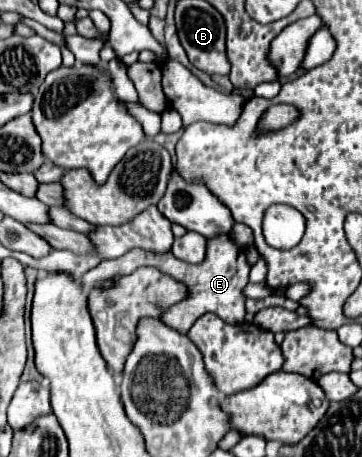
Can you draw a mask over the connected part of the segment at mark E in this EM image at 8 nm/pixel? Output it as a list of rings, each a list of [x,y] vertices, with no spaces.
[[[221,234],[217,238],[211,238],[207,242],[207,256],[205,256],[205,260],[201,264],[183,262],[183,260],[175,258],[171,252],[153,254],[153,252],[147,252],[147,250],[129,250],[129,254],[123,254],[121,258],[103,260],[99,266],[89,270],[81,278],[81,284],[83,284],[83,288],[101,286],[101,282],[103,282],[103,286],[107,286],[117,274],[129,274],[139,266],[157,266],[159,270],[173,276],[175,280],[181,280],[189,288],[189,298],[183,300],[177,306],[171,306],[163,316],[163,322],[167,326],[177,328],[177,332],[187,334],[189,328],[193,326],[193,322],[199,316],[203,316],[205,312],[213,312],[213,314],[217,314],[221,320],[225,320],[229,324],[241,324],[245,320],[245,300],[247,298],[243,294],[243,288],[249,282],[249,264],[247,264],[245,252],[237,244],[233,244],[229,236]]]

